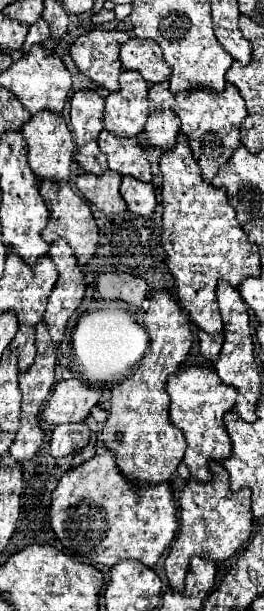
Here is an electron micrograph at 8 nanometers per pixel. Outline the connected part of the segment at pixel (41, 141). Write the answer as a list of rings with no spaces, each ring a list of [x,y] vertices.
[[[39,111],[23,125],[25,139],[29,143],[29,165],[39,181],[53,179],[53,181],[69,181],[69,165],[75,151],[73,135],[63,119],[61,113],[53,111]]]

